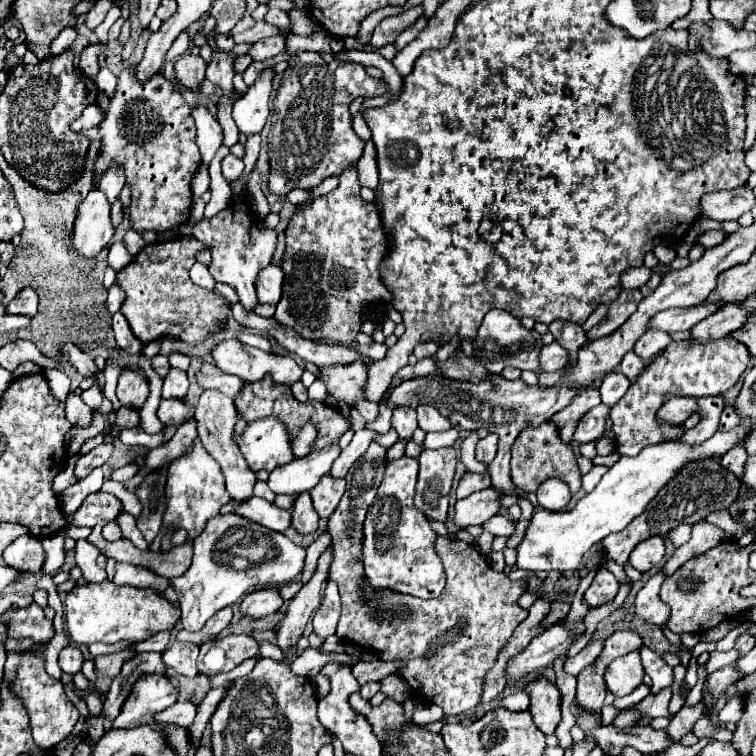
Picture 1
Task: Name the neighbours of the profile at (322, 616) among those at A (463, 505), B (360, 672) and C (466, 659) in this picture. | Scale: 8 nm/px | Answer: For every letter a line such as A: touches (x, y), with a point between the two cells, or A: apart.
A: apart
B: apart
C: touches (340, 602)

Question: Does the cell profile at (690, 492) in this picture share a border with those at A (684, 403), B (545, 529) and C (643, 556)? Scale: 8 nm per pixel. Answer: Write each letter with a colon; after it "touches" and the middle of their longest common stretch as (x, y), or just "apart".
A: apart
B: touches (656, 494)
C: touches (640, 542)

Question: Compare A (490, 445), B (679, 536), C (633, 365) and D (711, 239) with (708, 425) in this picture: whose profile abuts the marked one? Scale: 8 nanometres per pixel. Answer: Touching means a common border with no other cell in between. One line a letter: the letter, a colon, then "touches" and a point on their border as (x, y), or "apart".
A: apart
B: apart
C: apart
D: apart

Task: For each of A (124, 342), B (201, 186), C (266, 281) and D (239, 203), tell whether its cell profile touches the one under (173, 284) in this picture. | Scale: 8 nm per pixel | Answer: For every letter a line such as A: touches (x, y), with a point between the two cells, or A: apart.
A: touches (131, 327)
B: apart
C: apart
D: touches (201, 241)

